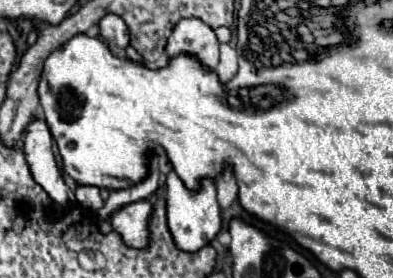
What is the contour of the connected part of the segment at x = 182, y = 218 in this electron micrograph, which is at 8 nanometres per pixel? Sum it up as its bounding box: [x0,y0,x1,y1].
[167,170,221,252]

